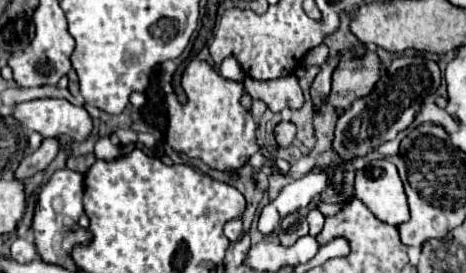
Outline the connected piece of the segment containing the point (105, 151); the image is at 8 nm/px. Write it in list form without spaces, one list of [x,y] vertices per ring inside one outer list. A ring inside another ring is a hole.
[[[100,138],[100,140],[98,140],[98,144],[96,144],[94,154],[96,154],[96,158],[98,158],[98,160],[106,160],[106,162],[110,162],[110,160],[114,160],[114,158],[118,158],[118,156],[120,156],[118,146],[114,146],[110,138]]]

